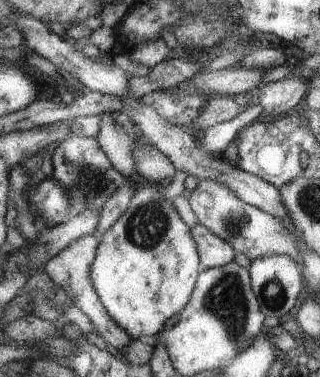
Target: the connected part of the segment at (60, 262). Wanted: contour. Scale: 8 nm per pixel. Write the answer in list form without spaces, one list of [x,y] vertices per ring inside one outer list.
[[[95,234],[84,235],[82,238],[76,239],[67,247],[63,248],[53,259],[49,259],[46,268],[43,269],[49,278],[62,288],[78,308],[81,308],[95,324],[95,331],[111,344],[119,353],[123,354],[124,349],[133,340],[127,331],[125,331],[116,321],[109,315],[106,307],[102,304],[98,296],[96,287],[92,278],[92,267],[98,256],[98,245],[102,239]]]

